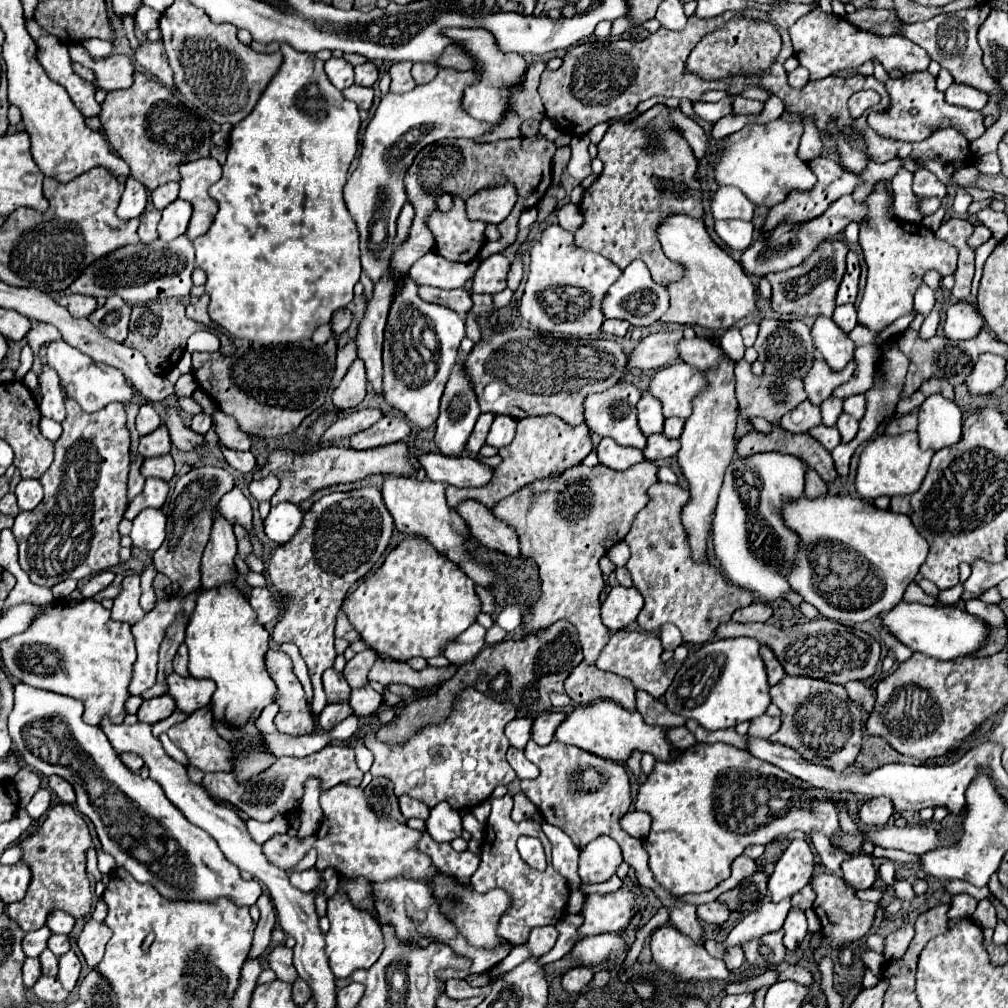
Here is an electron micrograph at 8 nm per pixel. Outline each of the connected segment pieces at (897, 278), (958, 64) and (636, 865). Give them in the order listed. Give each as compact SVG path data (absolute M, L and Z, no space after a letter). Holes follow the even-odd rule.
M878 182L878 188L866 200L870 220L860 226L858 244L868 266L868 280L864 288L862 302L858 306L858 322L866 324L868 330L880 332L900 316L912 312L912 298L916 288L922 284L922 276L928 270L938 270L942 276L954 274L958 264L958 250L946 240L934 236L922 224L896 220L888 216L890 196L884 190L884 182Z
M990 4L975 6L970 9L958 10L958 12L952 12L952 14L940 14L940 16L934 16L926 22L918 22L918 24L906 24L906 22L880 22L880 24L874 24L874 22L860 22L858 28L866 30L866 32L872 32L872 34L878 34L878 36L894 36L894 34L902 34L906 36L908 40L912 40L914 44L918 44L920 48L924 48L928 52L928 56L932 60L936 60L942 68L946 68L954 82L962 82L962 84L968 84L968 86L974 86L982 92L992 92L992 90L998 90L998 82L992 80L986 72L986 68L982 66L982 50L978 46L977 34L980 26L988 17L992 8Z
M530 740L524 752L526 752L526 758L540 768L540 776L532 780L522 780L522 792L540 810L544 820L558 826L560 830L564 830L578 848L584 848L588 842L592 842L598 836L614 838L622 848L622 856L624 856L626 864L630 864L630 868L634 868L638 884L644 886L644 888L650 888L656 894L656 898L662 902L662 906L668 908L670 922L680 932L690 936L694 942L702 944L704 930L698 924L696 906L682 902L678 896L670 894L668 890L664 890L654 880L652 870L648 868L648 854L642 848L642 842L638 838L632 838L618 824L620 818L628 812L630 802L632 802L630 800L630 780L628 780L626 764L610 764L610 760L590 756L588 752L582 752L580 748L558 744L558 740L552 740L548 746L538 746L534 740ZM588 768L592 768L600 776L600 782L602 782L594 790L584 788L584 772Z

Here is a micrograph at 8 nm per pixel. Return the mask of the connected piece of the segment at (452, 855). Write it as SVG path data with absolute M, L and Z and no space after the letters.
M422 832L422 838L418 840L418 850L430 856L434 868L440 874L446 874L454 878L458 884L464 884L464 886L468 884L472 888L470 878L478 870L478 864L480 864L480 858L476 854L472 854L470 850L456 852L448 842L440 844L432 840L428 832Z

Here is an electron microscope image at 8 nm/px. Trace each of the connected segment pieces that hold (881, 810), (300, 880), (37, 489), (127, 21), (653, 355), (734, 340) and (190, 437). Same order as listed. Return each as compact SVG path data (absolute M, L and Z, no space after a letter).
M886 796L882 798L870 798L860 808L860 820L868 826L884 826L888 824L890 816L894 814L894 808Z
M310 868L310 870L298 872L298 874L290 874L290 884L302 892L308 893L316 888L318 878L320 878L320 874L314 868Z
M22 480L16 486L16 498L22 512L34 510L42 502L42 484L40 480Z
M126 16L126 18L122 19L122 23L124 26L124 29L126 31L127 38L130 41L130 45L134 52L138 49L139 42L135 36L134 30L135 30L135 20L134 18L130 18L130 16Z
M658 332L642 338L642 342L632 350L628 356L626 370L640 368L640 370L656 370L664 368L678 360L678 352L674 352L678 340L682 340L682 332Z
M732 327L720 339L723 351L735 362L739 362L745 353L745 346L740 330Z
M168 408L168 420L166 420L166 428L170 432L170 440L176 448L188 452L188 450L194 450L198 444L202 444L204 436L202 434L196 434L192 432L190 428L186 428L182 424L182 418L178 414L176 408Z

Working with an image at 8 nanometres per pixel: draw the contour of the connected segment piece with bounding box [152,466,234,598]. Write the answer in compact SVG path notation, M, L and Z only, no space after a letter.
M198 466L180 476L168 500L168 526L162 548L152 554L158 572L174 582L174 596L184 598L200 586L200 558L210 538L210 504L216 504L226 492L234 488L234 478L224 468Z

